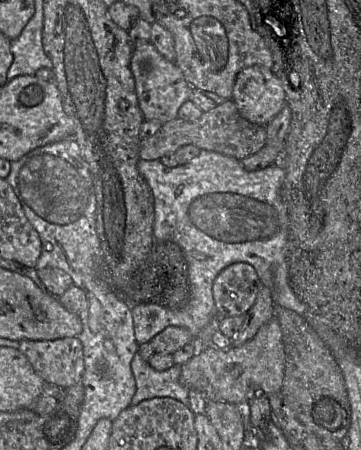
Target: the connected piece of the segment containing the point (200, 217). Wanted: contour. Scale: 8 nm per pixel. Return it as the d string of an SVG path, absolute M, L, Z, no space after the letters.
M201 150L190 162L167 167L160 160L138 161L138 170L154 196L154 241L172 241L183 250L187 262L190 297L180 309L153 303L131 305L138 344L150 342L168 326L189 329L200 348L211 346L219 316L213 298L213 282L227 266L245 262L256 270L261 283L272 293L276 308L287 308L305 317L306 304L289 284L286 251L289 217L281 197L285 170L280 164L248 171L241 160Z

